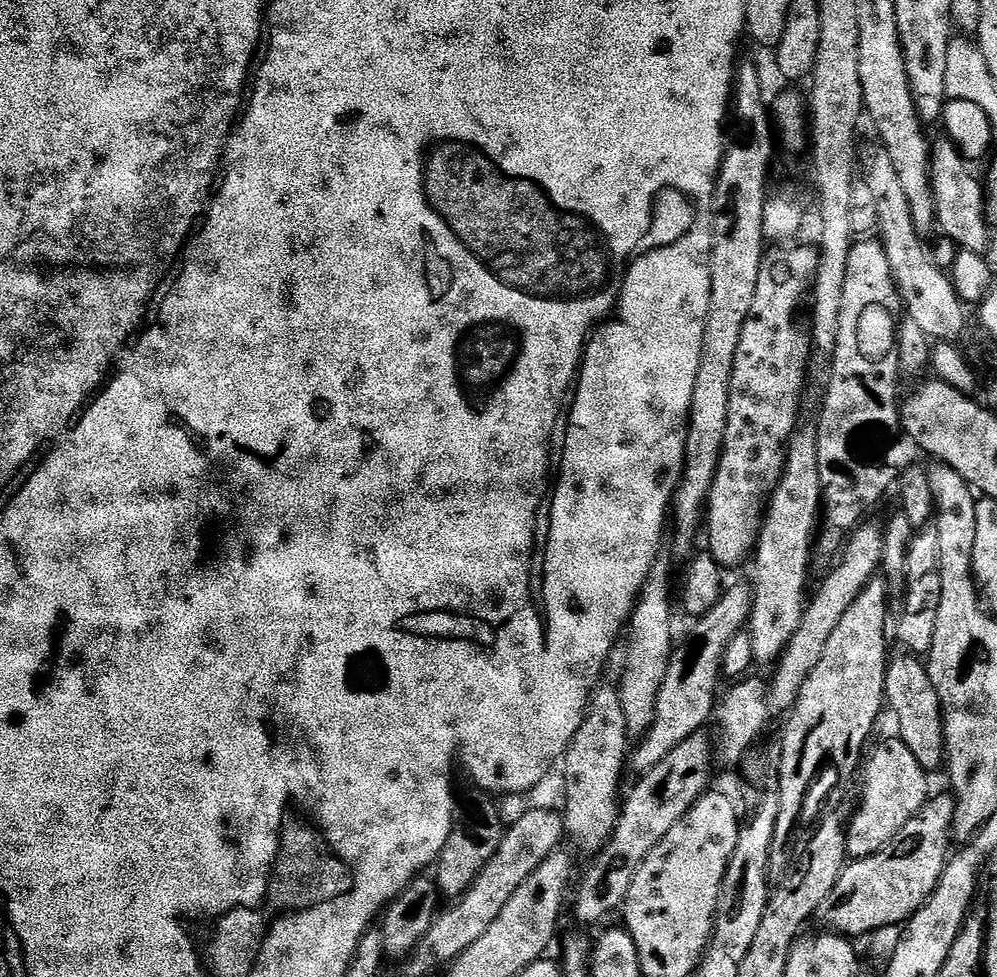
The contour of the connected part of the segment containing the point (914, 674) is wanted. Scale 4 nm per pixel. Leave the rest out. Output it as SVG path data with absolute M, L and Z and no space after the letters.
M902 652L889 661L886 678L885 701L894 710L900 724L900 738L918 758L920 765L930 770L945 763L946 743L944 732L944 710L940 695L929 678L927 665L917 656Z

